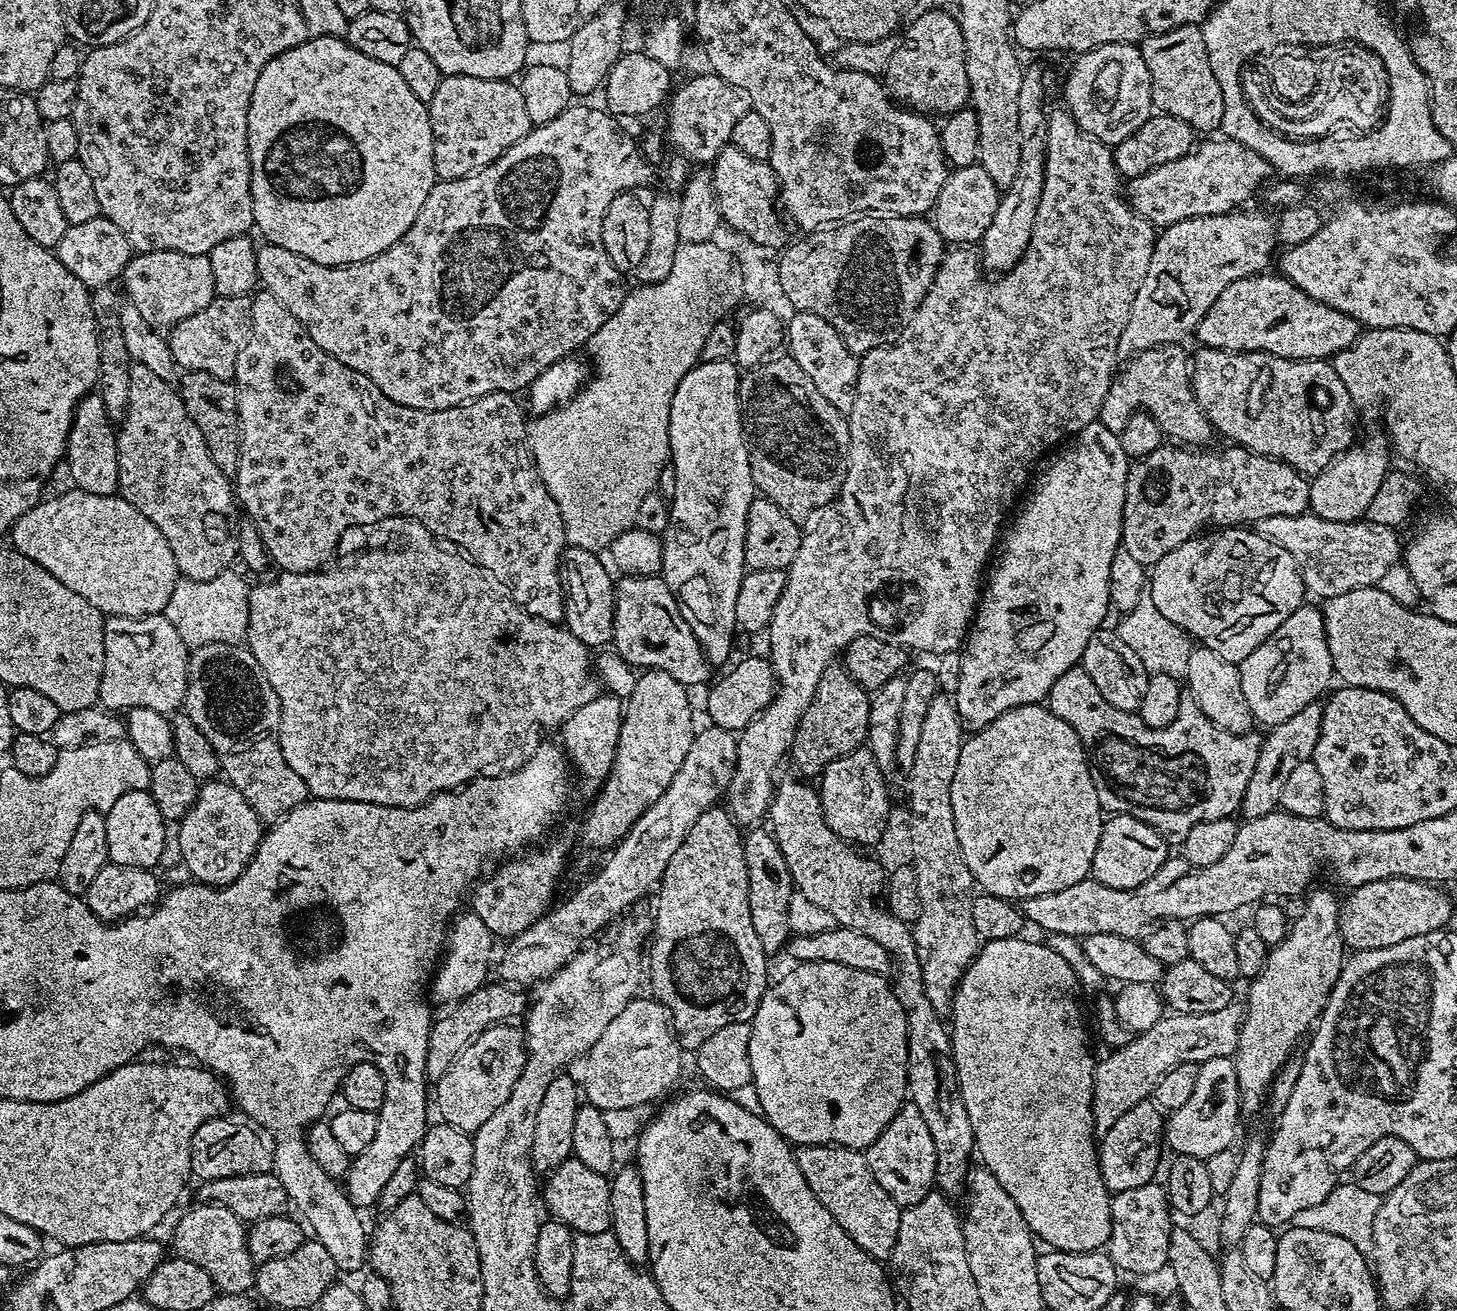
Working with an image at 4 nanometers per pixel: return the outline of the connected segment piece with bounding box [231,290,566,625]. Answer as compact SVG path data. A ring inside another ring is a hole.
M260 290L251 297L251 301L252 321L248 324L248 337L244 339L242 350L238 350L238 362L234 366L234 374L231 378L232 383L236 385L236 405L240 423L240 457L234 477L234 496L239 507L240 504L244 507L244 512L248 515L245 517L258 530L267 559L271 563L273 560L280 572L314 572L327 565L324 563L331 558L340 535L347 528L356 528L359 524L371 526L377 524L379 520L394 515L409 516L410 519L426 526L426 530L430 530L433 536L463 550L468 559L473 560L477 568L487 572L489 576L498 574L499 578L500 574L506 572L508 578L518 578L520 582L522 580L526 582L528 578L528 582L536 582L536 598L538 598L536 616L542 612L542 621L550 618L550 624L559 625L564 618L560 557L563 556L566 547L562 514L558 510L558 502L550 498L550 490L546 490L540 471L536 469L536 461L532 459L526 419L524 420L525 409L522 404L520 409L520 404L516 401L517 397L510 392L495 392L472 400L468 404L459 404L453 408L433 412L402 406L386 398L386 394L382 394L382 390L378 390L378 386L374 386L374 382L370 382L366 374L358 374L358 370L350 370L350 366L338 362L338 358L321 350L314 342L314 338L310 338L308 331L298 322L298 318L294 318L294 314L290 314L290 310L286 310L286 306L282 306L282 302L274 298L274 294ZM280 375L284 375L288 380L296 380L296 388L284 388Z

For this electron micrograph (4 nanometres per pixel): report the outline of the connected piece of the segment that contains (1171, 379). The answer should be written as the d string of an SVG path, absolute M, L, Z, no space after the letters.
M1162 344L1158 348L1151 348L1145 352L1135 353L1135 355L1125 363L1129 364L1126 365L1124 369L1121 367L1119 371L1113 375L1110 386L1106 390L1106 396L1102 398L1098 423L1102 426L1106 426L1106 430L1119 434L1122 430L1122 426L1126 426L1126 422L1135 412L1146 412L1154 418L1154 422L1158 422L1161 433L1163 433L1167 439L1168 436L1172 439L1169 441L1175 442L1180 446L1207 445L1204 443L1206 443L1211 436L1214 436L1214 429L1194 398L1190 356L1187 351L1184 353L1182 349L1183 347L1181 347L1180 344Z

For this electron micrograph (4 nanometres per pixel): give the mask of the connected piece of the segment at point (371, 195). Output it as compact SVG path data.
M323 36L302 42L302 46L294 46L294 50L286 50L266 62L262 74L258 74L258 82L254 85L254 94L250 98L248 157L252 223L255 231L260 231L267 243L283 246L285 250L290 250L290 254L302 254L302 258L310 258L310 262L330 266L357 264L394 246L394 242L398 242L398 238L402 238L402 234L406 234L406 230L414 226L414 218L418 218L418 210L422 210L426 194L430 194L432 187L438 183L434 170L434 134L430 130L427 104L418 102L418 97L406 87L406 81L402 74L398 74L394 64L377 62L375 58L366 58L366 54L358 54L358 50L349 46L347 39L339 36Z

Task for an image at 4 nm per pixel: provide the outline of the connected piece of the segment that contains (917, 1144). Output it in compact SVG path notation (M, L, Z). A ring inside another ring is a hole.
M905 1102L900 1107L898 1114L886 1122L886 1130L882 1130L882 1134L878 1134L872 1145L863 1149L863 1153L870 1166L870 1174L874 1174L874 1182L886 1190L886 1194L900 1209L922 1202L922 1198L933 1191L936 1179L934 1138L930 1138L930 1130L918 1106L911 1102Z

